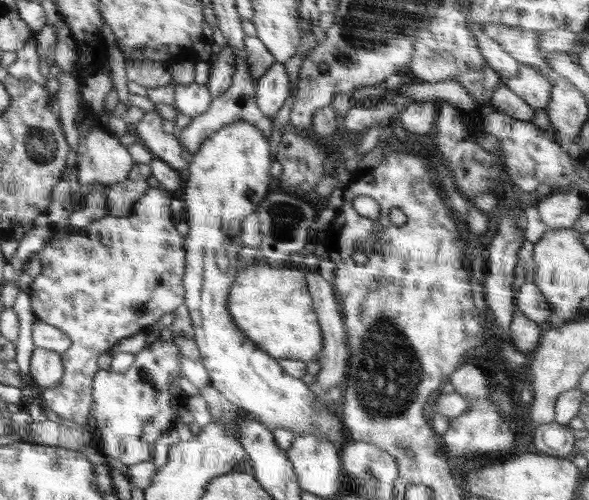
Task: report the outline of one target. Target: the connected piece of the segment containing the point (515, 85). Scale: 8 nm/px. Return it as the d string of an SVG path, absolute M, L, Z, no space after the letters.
M520 62L518 75L503 80L503 84L535 110L550 103L553 84L538 69L524 65L524 62Z

